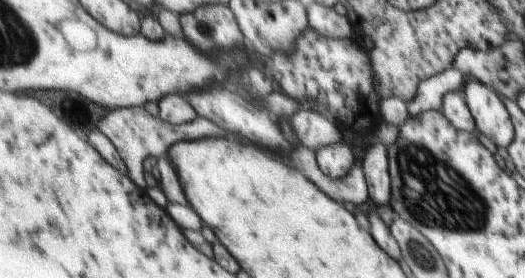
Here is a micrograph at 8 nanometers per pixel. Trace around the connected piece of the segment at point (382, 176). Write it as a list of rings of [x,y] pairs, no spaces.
[[[374,144],[366,148],[361,156],[360,163],[363,165],[369,195],[377,206],[391,206],[392,184],[390,184],[390,170],[388,170],[388,150],[384,144]]]

